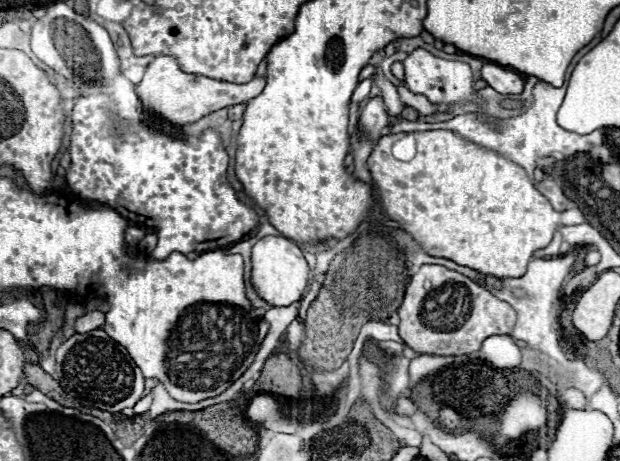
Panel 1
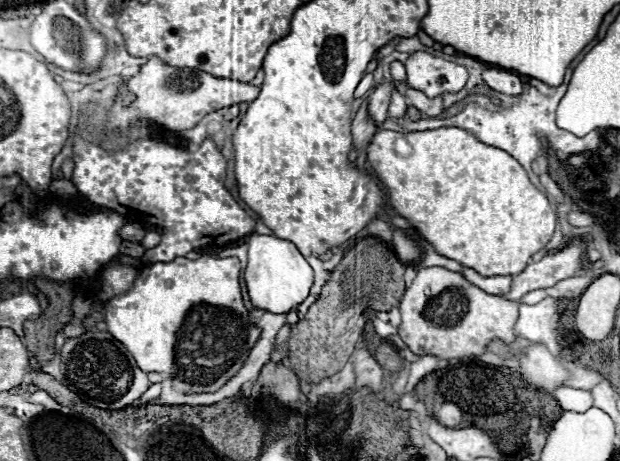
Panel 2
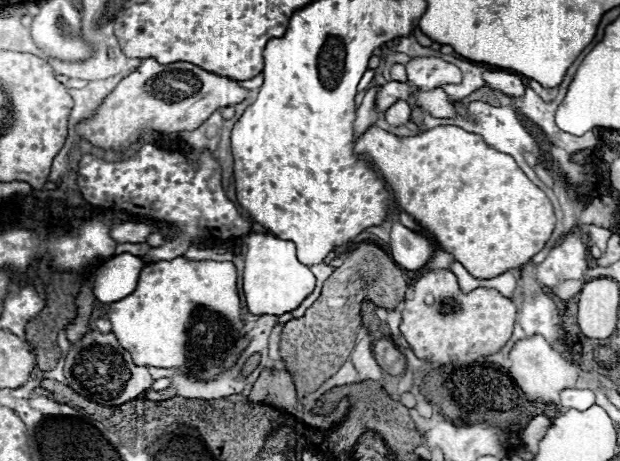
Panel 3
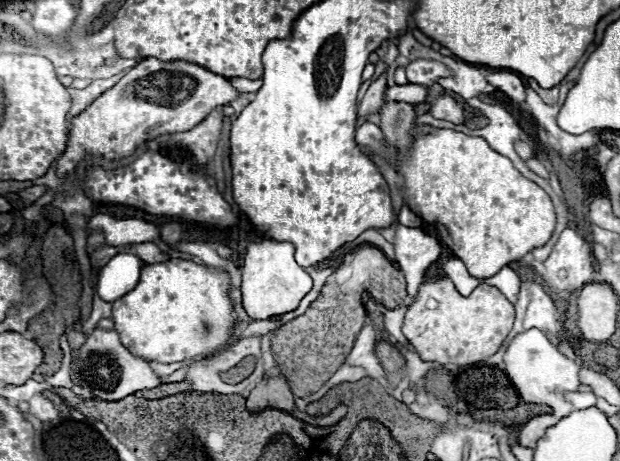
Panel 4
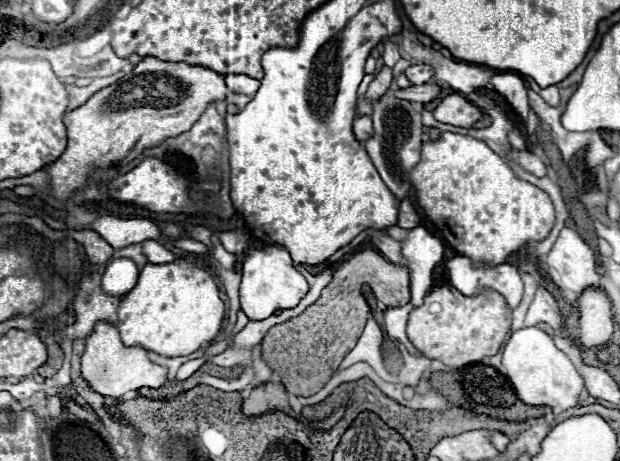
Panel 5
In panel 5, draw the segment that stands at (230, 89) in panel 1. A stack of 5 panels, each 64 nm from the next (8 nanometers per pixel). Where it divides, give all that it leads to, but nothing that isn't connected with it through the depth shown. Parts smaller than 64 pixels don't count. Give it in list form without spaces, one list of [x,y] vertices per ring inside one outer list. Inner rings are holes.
[[[144,58],[116,84],[96,92],[84,106],[66,112],[68,146],[54,164],[44,168],[50,172],[52,194],[66,200],[74,190],[86,186],[88,174],[94,168],[128,164],[144,148],[152,148],[164,138],[188,132],[212,102],[226,100],[228,94],[232,94],[232,90],[228,90],[224,76],[210,68]]]

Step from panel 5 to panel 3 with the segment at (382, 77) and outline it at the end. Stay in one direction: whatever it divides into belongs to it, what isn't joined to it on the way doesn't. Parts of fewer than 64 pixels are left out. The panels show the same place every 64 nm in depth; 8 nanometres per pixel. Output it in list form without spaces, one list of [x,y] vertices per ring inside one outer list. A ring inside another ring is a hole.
[[[368,88],[366,96],[364,96],[364,102],[356,110],[356,122],[354,122],[354,134],[356,134],[356,138],[362,136],[364,132],[368,132],[374,126],[374,122],[378,120],[378,114],[376,114],[376,108],[374,108],[376,90],[378,88]]]

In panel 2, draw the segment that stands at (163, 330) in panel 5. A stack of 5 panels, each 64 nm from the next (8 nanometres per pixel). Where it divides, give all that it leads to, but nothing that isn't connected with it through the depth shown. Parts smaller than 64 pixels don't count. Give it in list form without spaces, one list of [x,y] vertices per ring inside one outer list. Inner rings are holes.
[[[202,254],[198,260],[176,256],[170,262],[144,264],[132,282],[132,288],[110,298],[110,304],[112,306],[106,310],[108,332],[128,348],[136,364],[146,374],[158,372],[184,382],[184,390],[188,394],[220,390],[232,376],[238,374],[248,360],[250,350],[258,342],[258,338],[254,338],[258,336],[254,332],[256,328],[248,322],[250,316],[242,300],[240,260],[236,256],[218,258],[212,254]]]

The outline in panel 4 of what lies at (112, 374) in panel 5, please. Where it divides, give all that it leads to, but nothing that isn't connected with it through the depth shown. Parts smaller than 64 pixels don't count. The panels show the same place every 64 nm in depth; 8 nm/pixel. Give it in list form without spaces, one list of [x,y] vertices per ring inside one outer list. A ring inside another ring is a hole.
[[[96,328],[92,334],[88,334],[86,342],[78,348],[76,360],[70,364],[70,378],[74,382],[72,390],[84,398],[96,396],[98,400],[104,402],[118,402],[144,388],[160,386],[160,378],[152,372],[148,362],[134,358],[130,350],[120,344],[120,338],[114,330]]]

